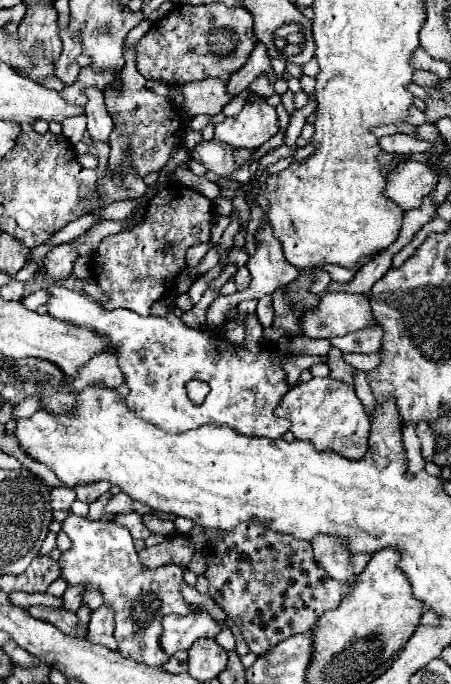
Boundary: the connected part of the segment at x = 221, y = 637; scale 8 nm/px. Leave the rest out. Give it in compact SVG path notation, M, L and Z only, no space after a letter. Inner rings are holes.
M220 622L220 626L222 626L222 630L220 630L220 634L218 634L218 638L214 638L224 650L234 650L234 634L232 634L232 630L224 624L224 622Z

